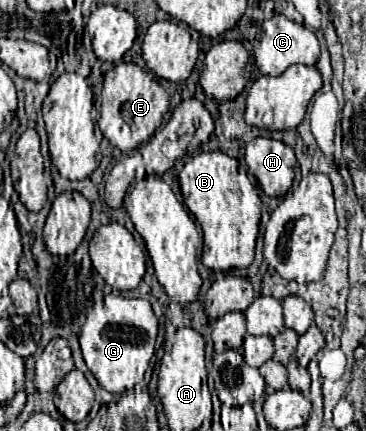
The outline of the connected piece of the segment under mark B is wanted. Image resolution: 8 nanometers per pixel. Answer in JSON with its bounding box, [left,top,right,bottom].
[178,150,262,270]

